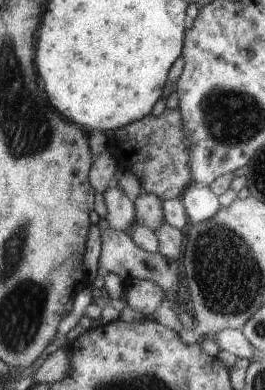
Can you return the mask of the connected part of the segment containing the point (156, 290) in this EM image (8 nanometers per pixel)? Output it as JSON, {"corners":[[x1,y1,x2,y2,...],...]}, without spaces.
{"corners":[[124,278,124,290,123,300,144,318,150,318,165,299,165,292,159,284,144,279]]}

